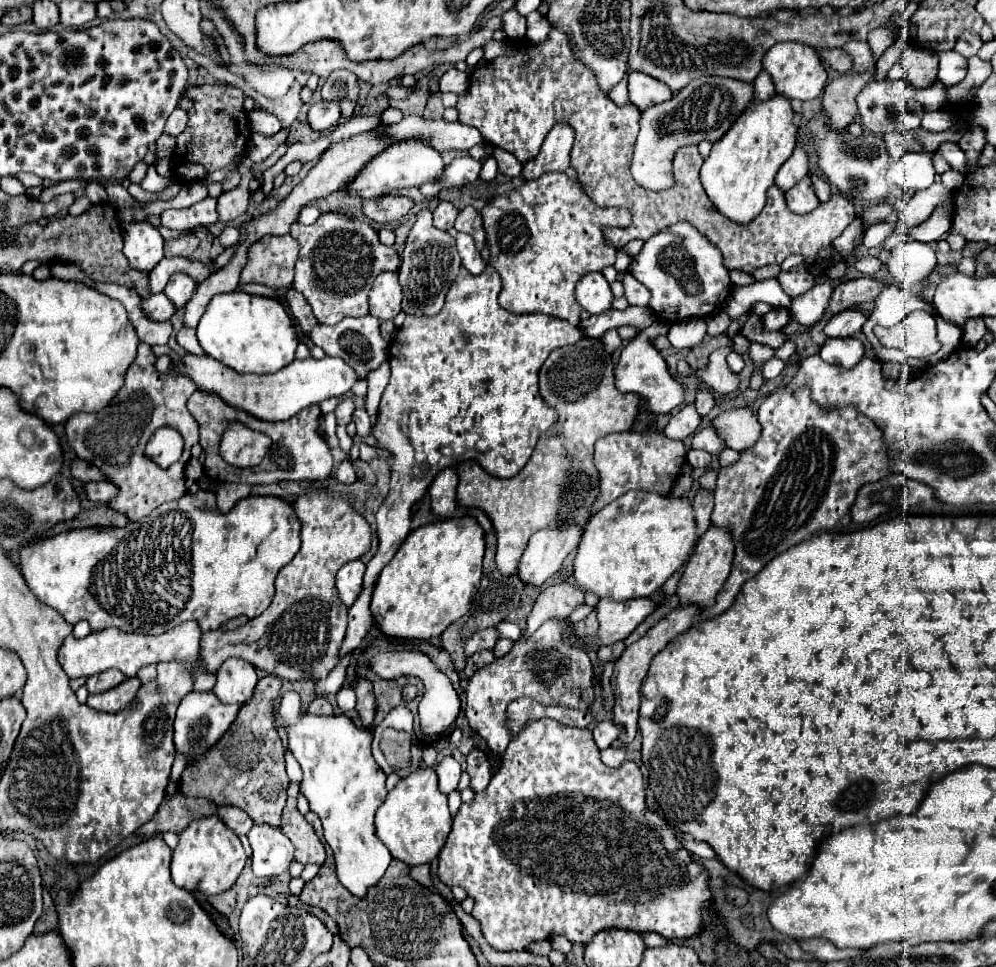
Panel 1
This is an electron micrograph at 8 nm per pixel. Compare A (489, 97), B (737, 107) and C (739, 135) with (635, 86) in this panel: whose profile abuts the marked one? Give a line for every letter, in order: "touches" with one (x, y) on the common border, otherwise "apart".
A: touches (634, 104)
B: touches (657, 103)
C: apart

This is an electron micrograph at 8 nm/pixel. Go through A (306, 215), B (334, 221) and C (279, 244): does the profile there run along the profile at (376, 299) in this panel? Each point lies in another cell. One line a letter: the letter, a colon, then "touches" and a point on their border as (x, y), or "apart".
A: apart
B: touches (372, 286)
C: apart

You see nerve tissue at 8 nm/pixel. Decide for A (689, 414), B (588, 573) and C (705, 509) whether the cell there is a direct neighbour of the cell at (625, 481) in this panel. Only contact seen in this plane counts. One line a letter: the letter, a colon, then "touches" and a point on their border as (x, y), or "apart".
A: touches (671, 437)
B: touches (629, 491)
C: apart

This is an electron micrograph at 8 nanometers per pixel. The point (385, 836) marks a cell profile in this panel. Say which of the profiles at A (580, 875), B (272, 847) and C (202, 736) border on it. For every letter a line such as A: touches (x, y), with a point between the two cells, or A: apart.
A: touches (446, 838)
B: apart
C: apart

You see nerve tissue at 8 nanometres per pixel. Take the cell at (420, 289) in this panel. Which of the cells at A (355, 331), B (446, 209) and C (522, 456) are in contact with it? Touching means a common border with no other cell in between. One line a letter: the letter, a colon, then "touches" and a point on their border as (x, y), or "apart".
A: apart
B: touches (436, 226)
C: touches (443, 301)

